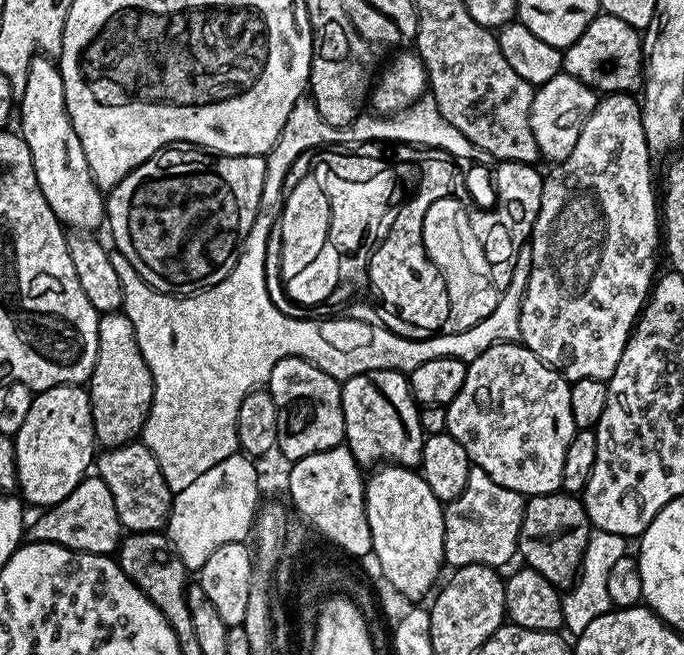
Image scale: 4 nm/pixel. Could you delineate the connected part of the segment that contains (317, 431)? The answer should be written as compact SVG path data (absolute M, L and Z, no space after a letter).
M297 356L282 358L282 362L270 370L266 391L274 398L278 410L276 446L279 455L284 455L288 462L295 462L344 444L340 386L341 381Z

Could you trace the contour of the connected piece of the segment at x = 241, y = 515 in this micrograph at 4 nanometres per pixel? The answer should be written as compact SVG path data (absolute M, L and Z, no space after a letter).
M243 454L222 458L216 468L206 470L186 490L172 497L166 535L184 567L199 570L218 550L230 542L244 542L253 535L260 497L260 476L251 459Z

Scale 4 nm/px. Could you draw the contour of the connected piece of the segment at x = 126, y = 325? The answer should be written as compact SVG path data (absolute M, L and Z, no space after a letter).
M123 311L106 312L98 322L98 358L86 385L96 443L101 449L117 448L133 443L143 433L152 405L154 382L146 358L142 358L134 326Z

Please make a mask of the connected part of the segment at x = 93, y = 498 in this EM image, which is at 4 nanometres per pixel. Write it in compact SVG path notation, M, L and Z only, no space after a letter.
M89 474L81 480L62 502L52 508L45 508L36 521L31 521L26 536L29 541L38 544L57 544L69 548L72 552L89 552L99 556L115 553L120 547L122 529L118 510L114 510L114 498L106 487L106 482L95 474Z

